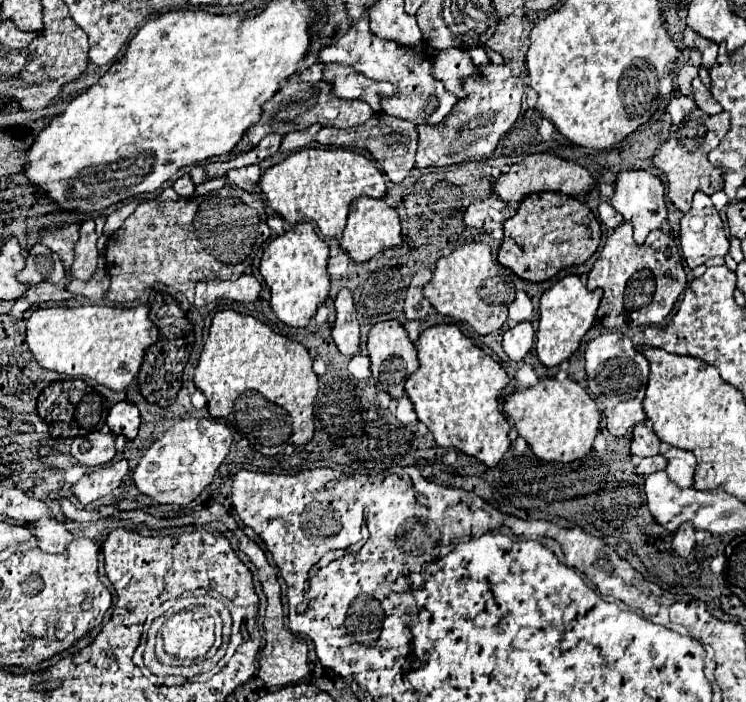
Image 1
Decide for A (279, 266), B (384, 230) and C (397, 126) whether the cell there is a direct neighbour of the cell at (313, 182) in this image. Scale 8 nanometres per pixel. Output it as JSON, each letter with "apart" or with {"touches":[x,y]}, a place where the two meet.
{"A":{"touches":[302,222]},"B":{"touches":[350,206]},"C":{"touches":[367,156]}}

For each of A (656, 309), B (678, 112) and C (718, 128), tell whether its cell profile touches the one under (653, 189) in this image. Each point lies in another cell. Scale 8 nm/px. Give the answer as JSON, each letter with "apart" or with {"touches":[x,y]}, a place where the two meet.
{"A":{"touches":[632,233]},"B":"apart","C":{"touches":[665,192]}}

